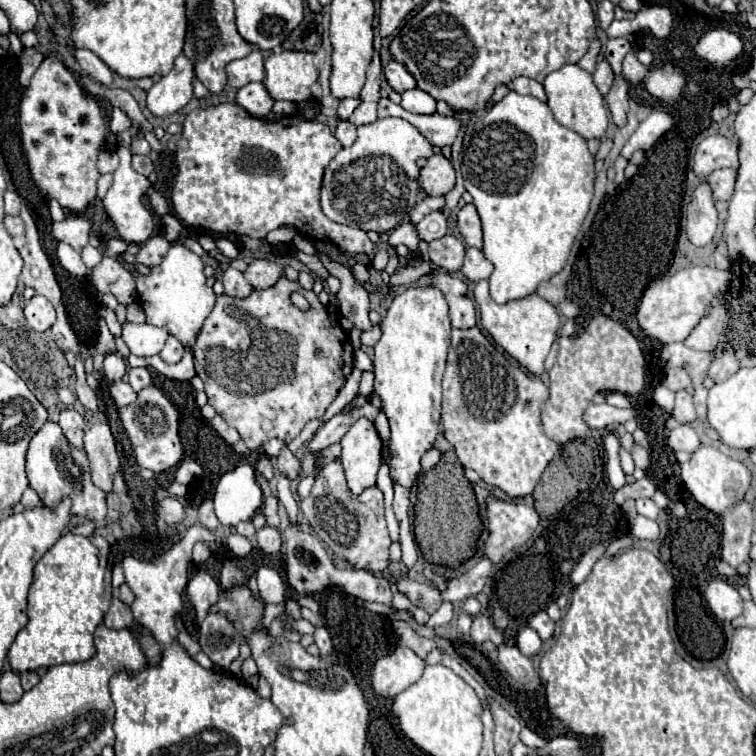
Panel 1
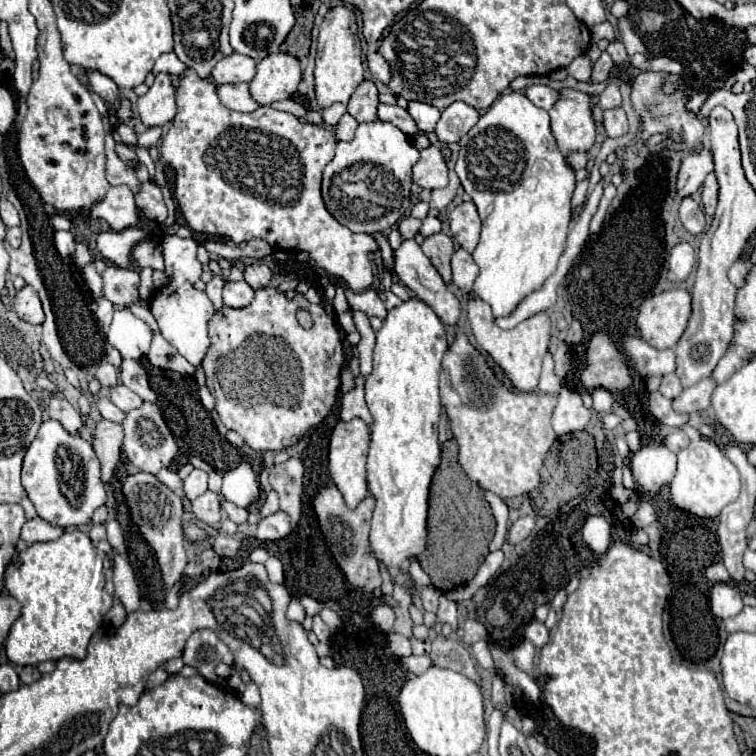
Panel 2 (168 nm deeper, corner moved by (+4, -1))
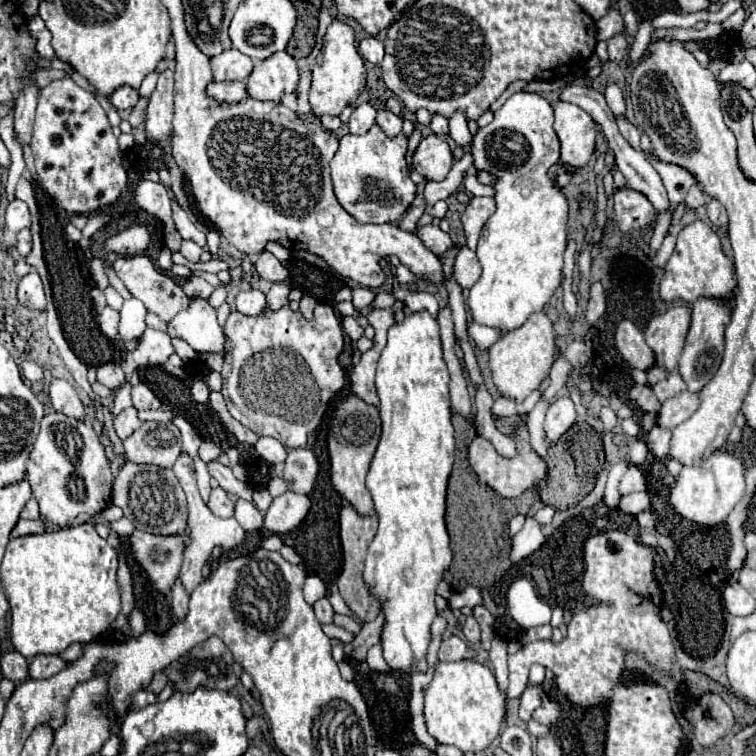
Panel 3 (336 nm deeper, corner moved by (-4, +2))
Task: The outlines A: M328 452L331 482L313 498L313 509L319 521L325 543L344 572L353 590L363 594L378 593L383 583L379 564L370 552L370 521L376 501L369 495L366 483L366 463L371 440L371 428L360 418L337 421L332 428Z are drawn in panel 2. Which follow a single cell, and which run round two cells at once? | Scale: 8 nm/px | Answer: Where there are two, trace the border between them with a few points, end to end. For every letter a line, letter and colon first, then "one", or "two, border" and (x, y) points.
A: two, border (331, 482), (339, 490), (345, 504), (349, 508), (354, 508), (368, 493)

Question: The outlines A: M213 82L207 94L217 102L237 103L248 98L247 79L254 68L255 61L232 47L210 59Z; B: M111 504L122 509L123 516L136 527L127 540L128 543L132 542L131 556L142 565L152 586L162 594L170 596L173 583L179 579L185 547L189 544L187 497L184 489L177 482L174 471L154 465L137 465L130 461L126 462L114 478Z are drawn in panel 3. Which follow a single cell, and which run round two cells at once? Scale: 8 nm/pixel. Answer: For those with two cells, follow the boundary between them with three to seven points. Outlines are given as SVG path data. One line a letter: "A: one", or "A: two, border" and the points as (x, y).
A: two, border (246, 81), (224, 80), (213, 82)
B: two, border (136, 529), (147, 531), (157, 536), (176, 536), (184, 532), (186, 533)

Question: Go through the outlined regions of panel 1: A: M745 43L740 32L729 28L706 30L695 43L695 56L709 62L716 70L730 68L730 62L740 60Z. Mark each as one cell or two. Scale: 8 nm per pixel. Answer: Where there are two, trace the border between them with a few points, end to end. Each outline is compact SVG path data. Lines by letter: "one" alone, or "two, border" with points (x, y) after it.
A: one

